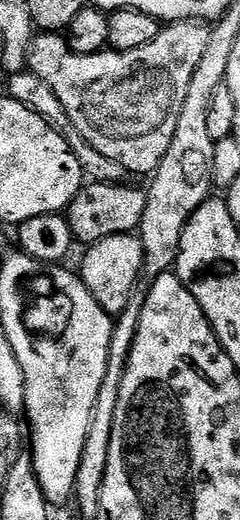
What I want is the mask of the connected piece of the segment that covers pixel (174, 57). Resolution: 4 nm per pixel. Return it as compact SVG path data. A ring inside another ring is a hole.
M194 20L169 23L167 26L161 27L158 38L154 38L154 42L146 42L146 46L138 46L138 50L126 50L125 52L105 50L94 54L78 54L73 52L63 35L55 32L40 32L32 41L28 54L27 71L38 74L38 78L42 78L42 82L46 82L46 86L50 86L50 90L54 90L54 94L58 94L58 102L62 102L62 106L66 106L66 114L70 118L70 122L76 127L78 134L82 134L82 138L86 138L86 142L90 142L90 146L94 146L94 150L98 150L98 154L106 154L106 158L114 158L114 162L122 162L122 166L126 166L126 170L130 174L136 174L136 172L151 174L162 162L166 150L170 150L170 138L174 138L174 130L178 126L178 114L182 114L182 102L186 102L186 90L190 90L190 77L194 74L199 60L202 59L203 52L206 51L206 42L210 42L209 25Z

